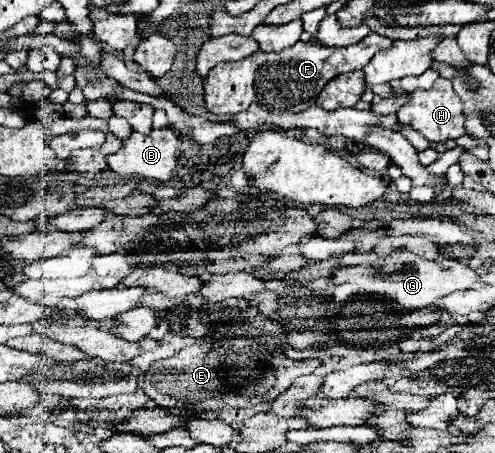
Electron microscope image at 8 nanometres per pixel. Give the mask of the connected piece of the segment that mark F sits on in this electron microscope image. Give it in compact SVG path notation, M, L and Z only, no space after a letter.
M370 33L362 41L346 47L324 47L318 43L298 41L280 53L256 51L252 57L244 57L234 63L220 63L210 69L208 77L204 79L206 107L218 115L236 115L240 111L246 111L252 103L270 111L304 111L314 105L316 97L332 77L354 69L364 69L364 65L368 65L368 61L380 49L390 49L392 43L392 39L378 33Z

